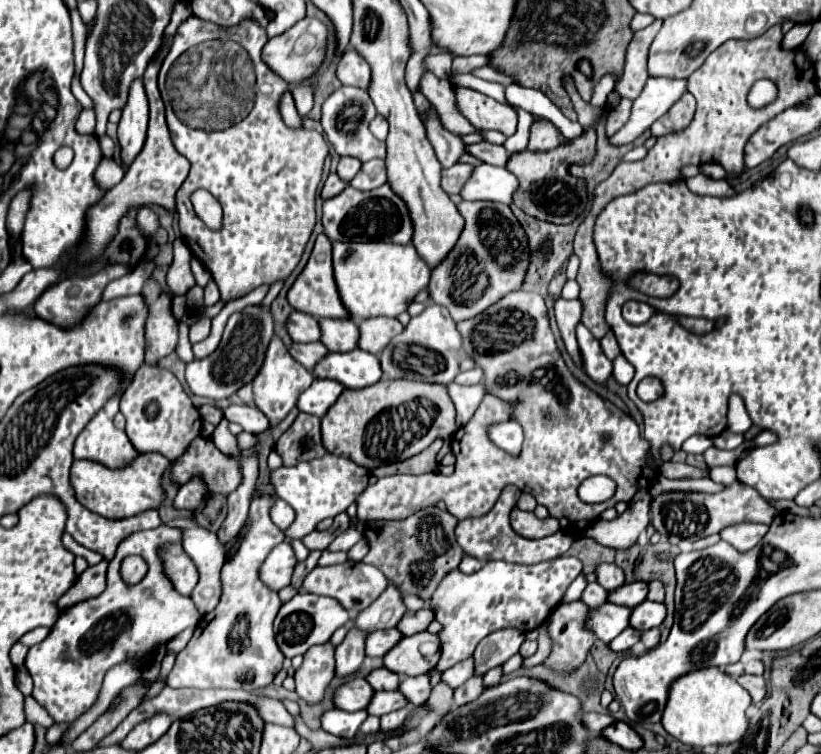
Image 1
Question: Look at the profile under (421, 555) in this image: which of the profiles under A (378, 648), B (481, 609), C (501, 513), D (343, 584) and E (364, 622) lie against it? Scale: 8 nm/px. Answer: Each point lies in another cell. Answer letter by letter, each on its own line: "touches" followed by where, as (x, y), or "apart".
A: apart
B: touches (440, 582)
C: touches (456, 538)
D: touches (377, 568)
E: touches (397, 586)

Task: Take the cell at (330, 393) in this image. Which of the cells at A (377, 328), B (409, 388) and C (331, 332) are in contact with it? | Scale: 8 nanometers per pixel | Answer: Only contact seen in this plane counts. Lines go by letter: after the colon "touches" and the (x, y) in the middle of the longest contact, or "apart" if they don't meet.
A: apart
B: touches (332, 403)
C: apart

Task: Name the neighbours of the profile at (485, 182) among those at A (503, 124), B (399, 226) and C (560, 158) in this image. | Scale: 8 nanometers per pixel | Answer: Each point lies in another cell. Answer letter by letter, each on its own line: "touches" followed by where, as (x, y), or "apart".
A: apart
B: apart
C: touches (517, 181)

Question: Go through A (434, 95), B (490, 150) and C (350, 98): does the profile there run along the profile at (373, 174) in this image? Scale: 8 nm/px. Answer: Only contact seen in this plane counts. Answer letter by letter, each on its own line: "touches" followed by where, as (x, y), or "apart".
A: apart
B: apart
C: touches (373, 158)

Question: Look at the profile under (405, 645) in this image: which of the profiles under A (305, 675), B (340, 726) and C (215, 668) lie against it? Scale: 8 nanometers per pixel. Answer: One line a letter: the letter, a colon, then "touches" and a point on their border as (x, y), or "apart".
A: apart
B: apart
C: apart

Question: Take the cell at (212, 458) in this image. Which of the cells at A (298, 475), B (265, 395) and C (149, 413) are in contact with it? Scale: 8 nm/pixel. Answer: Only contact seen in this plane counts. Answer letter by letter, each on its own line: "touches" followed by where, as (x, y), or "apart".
A: apart
B: apart
C: touches (186, 446)

